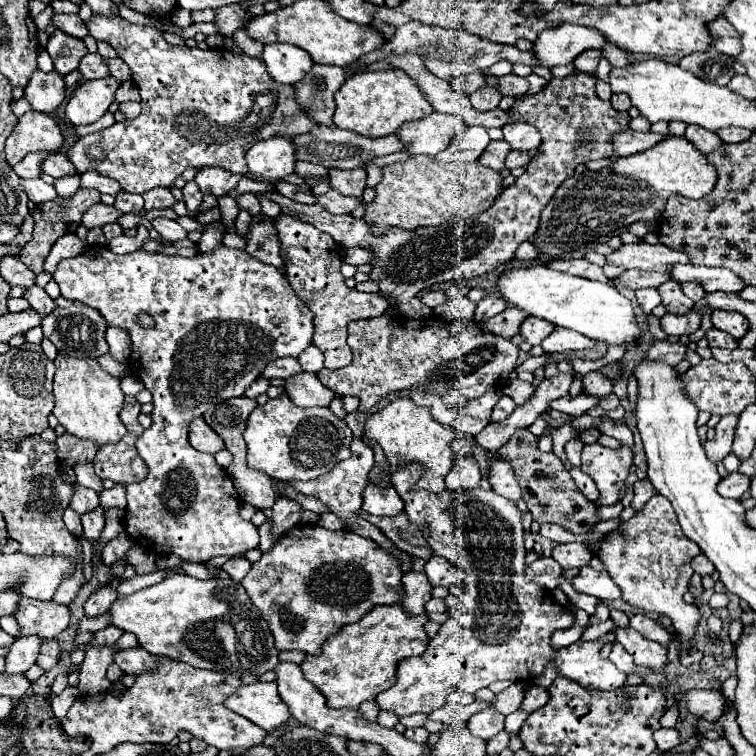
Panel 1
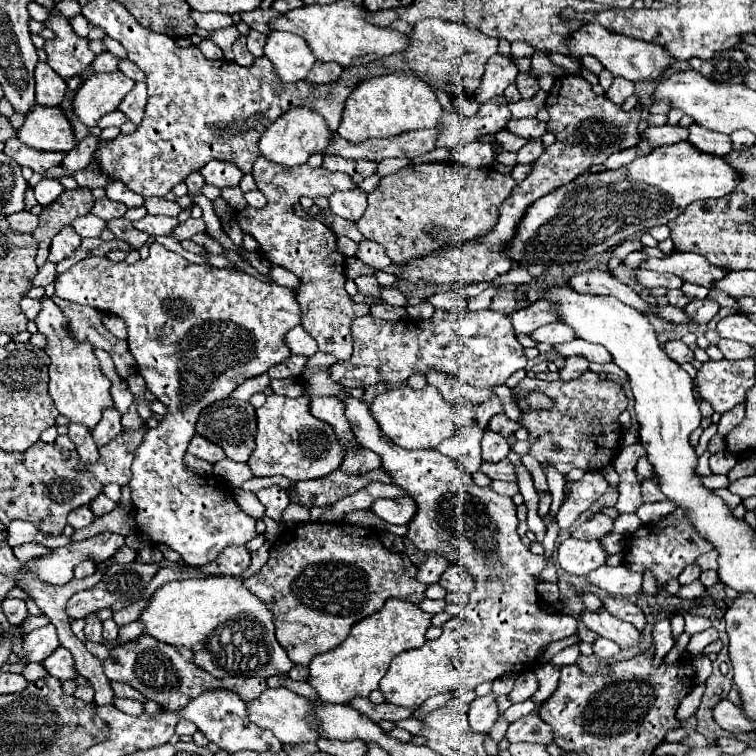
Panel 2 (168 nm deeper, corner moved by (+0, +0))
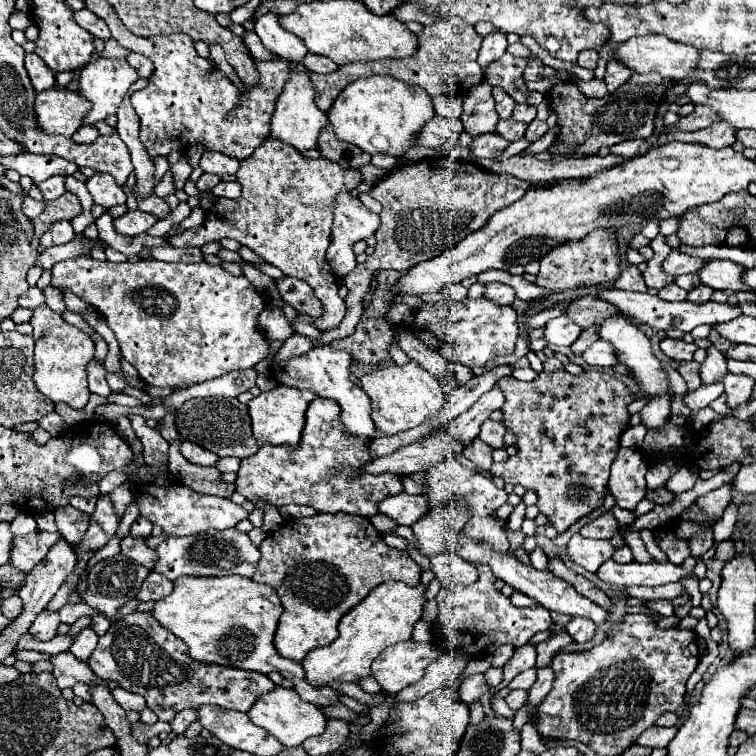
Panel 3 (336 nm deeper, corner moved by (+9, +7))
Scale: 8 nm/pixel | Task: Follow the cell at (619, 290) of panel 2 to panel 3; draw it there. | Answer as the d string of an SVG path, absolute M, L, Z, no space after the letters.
M596 288L596 294L598 294L598 298L604 298L606 302L614 304L622 312L636 318L640 324L646 324L646 326L652 326L652 328L658 328L658 330L678 328L682 332L692 332L700 324L716 326L720 322L734 320L736 316L742 314L740 306L718 304L718 302L712 302L712 300L706 302L706 304L692 304L688 300L684 300L684 302L666 302L666 300L662 300L658 296L650 296L646 292L624 292L624 290L616 290L616 288Z

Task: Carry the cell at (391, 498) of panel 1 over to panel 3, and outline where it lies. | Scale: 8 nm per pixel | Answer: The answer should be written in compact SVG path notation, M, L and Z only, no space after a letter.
M400 492L396 496L388 496L386 500L382 500L380 512L402 526L412 526L428 512L428 498L424 494L410 496L406 492Z

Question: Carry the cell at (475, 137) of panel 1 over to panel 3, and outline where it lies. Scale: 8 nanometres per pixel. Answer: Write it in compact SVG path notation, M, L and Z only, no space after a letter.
M492 132L486 136L476 136L470 150L472 150L472 156L478 156L478 158L498 158L508 146L510 146L508 140Z

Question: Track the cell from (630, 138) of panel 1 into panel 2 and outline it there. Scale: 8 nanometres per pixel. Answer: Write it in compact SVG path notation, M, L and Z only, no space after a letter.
M671 125L649 127L649 129L643 131L643 137L649 141L651 147L673 145L673 143L679 143L679 141L687 139L687 129L683 129L683 127L671 127Z

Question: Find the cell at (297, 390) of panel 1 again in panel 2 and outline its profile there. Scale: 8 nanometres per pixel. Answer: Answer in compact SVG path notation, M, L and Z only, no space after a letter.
M309 395L309 409L317 419L323 419L325 423L331 423L335 427L335 433L339 435L339 441L345 445L355 445L349 421L345 417L345 403L337 397L319 397Z

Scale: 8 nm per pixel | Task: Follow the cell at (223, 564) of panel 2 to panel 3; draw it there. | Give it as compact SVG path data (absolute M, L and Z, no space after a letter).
M236 528L228 530L206 530L204 534L194 536L170 536L158 548L158 564L156 572L162 572L168 580L176 580L180 576L230 576L240 574L252 578L260 560L260 550L250 542L248 534L238 532Z

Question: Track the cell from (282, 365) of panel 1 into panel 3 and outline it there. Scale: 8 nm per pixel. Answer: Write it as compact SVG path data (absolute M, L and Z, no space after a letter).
M294 332L294 336L290 336L290 338L284 342L284 346L276 352L274 362L286 360L286 358L290 358L290 356L302 356L302 354L306 354L310 348L312 348L310 338L306 338L306 336L302 336L302 334L296 334L296 332Z

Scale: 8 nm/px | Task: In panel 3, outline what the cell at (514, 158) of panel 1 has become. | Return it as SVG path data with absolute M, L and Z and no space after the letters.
M534 120L534 122L528 126L528 130L526 130L526 138L528 138L530 142L534 142L534 140L538 140L546 130L548 130L548 124L546 124L546 122Z

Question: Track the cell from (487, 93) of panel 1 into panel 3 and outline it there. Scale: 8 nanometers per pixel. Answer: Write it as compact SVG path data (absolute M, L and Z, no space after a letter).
M492 32L488 34L484 40L482 40L482 48L480 48L480 56L478 56L478 64L482 68L486 68L490 62L498 60L508 48L508 42L506 42L506 34L502 32Z

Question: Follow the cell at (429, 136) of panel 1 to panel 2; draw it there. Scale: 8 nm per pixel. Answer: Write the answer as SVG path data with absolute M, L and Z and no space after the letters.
M505 97L493 99L491 103L485 103L479 107L477 115L473 117L463 117L457 111L453 113L443 113L439 119L439 135L437 135L437 147L459 147L463 143L477 141L481 135L487 133L497 133L501 131L511 113L507 109Z

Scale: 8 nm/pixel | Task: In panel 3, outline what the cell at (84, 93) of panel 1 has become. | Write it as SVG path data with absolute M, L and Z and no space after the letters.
M96 58L86 64L80 72L80 94L92 102L92 110L84 124L96 124L114 114L138 78L138 72L126 60Z

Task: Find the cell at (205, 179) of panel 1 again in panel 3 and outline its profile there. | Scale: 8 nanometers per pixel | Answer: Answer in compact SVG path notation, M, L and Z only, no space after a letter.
M206 150L202 160L200 160L200 166L202 166L204 172L212 172L212 174L222 176L222 174L236 174L240 162L230 158L230 156L222 156L220 152Z

